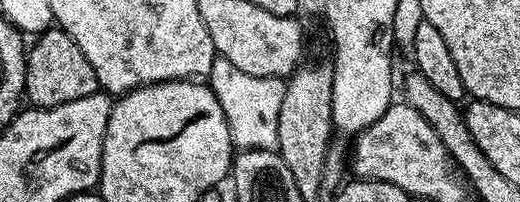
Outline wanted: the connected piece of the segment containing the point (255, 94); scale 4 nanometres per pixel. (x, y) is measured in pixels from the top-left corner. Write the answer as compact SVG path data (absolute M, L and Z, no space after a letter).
M217 57L213 61L209 86L217 101L221 101L231 142L236 148L244 151L278 151L277 117L281 113L281 101L287 88L283 79L253 77L253 73L241 73L233 61Z

